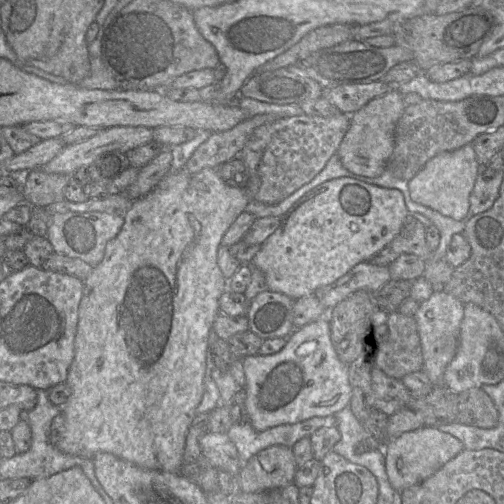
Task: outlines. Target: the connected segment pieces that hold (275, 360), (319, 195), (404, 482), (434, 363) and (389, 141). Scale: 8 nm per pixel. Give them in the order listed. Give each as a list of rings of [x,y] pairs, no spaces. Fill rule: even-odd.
[[[328,314],[295,329],[279,352],[271,355],[246,356],[242,364],[246,378],[243,387],[246,392],[246,409],[249,422],[257,431],[283,424],[295,424],[313,417],[334,416],[349,406],[352,397],[350,368],[340,361],[333,346]]]
[[[335,178],[307,192],[281,217],[280,226],[262,243],[251,265],[264,273],[270,291],[294,300],[314,295],[317,289],[334,283],[357,264],[369,262],[388,246],[400,232],[408,214],[404,196],[398,189],[383,188],[353,178]]]
[[[423,426],[405,432],[385,442],[385,468],[389,483],[398,492],[426,480],[448,461],[464,450],[463,444],[454,436],[441,432],[435,427]]]
[[[436,289],[428,300],[420,303],[414,316],[422,348],[422,371],[434,386],[443,386],[444,372],[455,357],[459,346],[460,325],[463,316],[464,303],[442,289]]]
[[[393,87],[386,94],[372,99],[353,113],[351,123],[337,155],[342,165],[350,172],[366,177],[378,177],[387,169],[387,162],[394,149],[395,128],[405,110],[403,95]]]

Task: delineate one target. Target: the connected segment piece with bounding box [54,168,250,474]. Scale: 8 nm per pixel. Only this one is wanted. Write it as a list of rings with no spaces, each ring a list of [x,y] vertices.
[[[184,168],[176,172],[170,171],[153,190],[133,200],[131,208],[124,215],[120,232],[107,242],[103,260],[93,267],[90,275],[83,281],[74,339],[74,358],[65,381],[70,395],[61,407],[64,414],[63,431],[54,444],[59,451],[90,459],[98,452],[107,452],[146,470],[179,473],[186,435],[204,392],[209,332],[219,312],[219,298],[228,288],[228,280],[218,265],[218,249],[224,234],[239,214],[245,211],[249,200],[245,189],[227,185],[214,168],[205,168],[197,173],[190,173]]]

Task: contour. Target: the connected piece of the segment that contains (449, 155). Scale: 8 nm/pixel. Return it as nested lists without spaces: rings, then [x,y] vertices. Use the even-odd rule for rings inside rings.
[[[471,144],[454,151],[441,152],[430,159],[408,182],[411,199],[444,216],[463,221],[470,208],[470,194],[475,185],[478,161]]]

